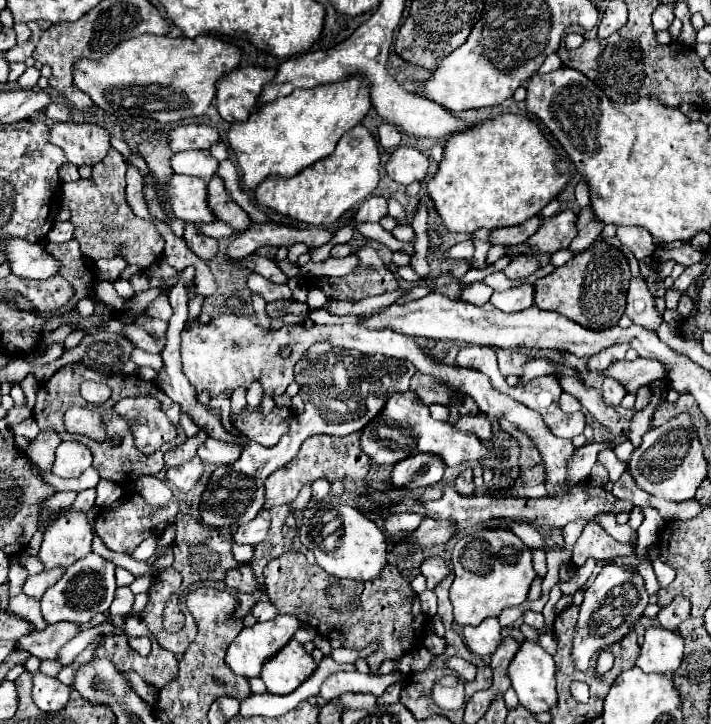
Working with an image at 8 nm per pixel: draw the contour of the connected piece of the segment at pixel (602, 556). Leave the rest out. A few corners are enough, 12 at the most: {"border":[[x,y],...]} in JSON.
{"border":[[589,521],[575,543],[571,563],[617,565],[633,545],[615,541]]}

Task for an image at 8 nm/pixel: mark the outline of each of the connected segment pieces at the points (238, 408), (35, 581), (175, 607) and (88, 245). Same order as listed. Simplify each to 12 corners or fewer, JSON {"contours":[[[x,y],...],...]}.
{"contours":[[[245,389],[231,395],[231,413],[241,413],[247,407]],[[47,571],[27,577],[23,593],[39,599],[65,571]],[[172,596],[165,607],[165,629],[175,631],[185,623],[179,599]],[[117,149],[63,185],[75,239],[91,259],[123,247],[149,267],[163,237],[125,201]]]}

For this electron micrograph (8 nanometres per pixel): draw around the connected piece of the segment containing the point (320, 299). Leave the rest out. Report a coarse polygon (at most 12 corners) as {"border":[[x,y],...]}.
{"border":[[315,285],[309,287],[307,303],[317,307],[327,303],[327,297]]}

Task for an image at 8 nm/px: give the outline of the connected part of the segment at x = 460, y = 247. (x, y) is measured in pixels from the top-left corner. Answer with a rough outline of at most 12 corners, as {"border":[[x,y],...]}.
{"border":[[473,241],[451,247],[447,257],[469,259],[475,251]]}

